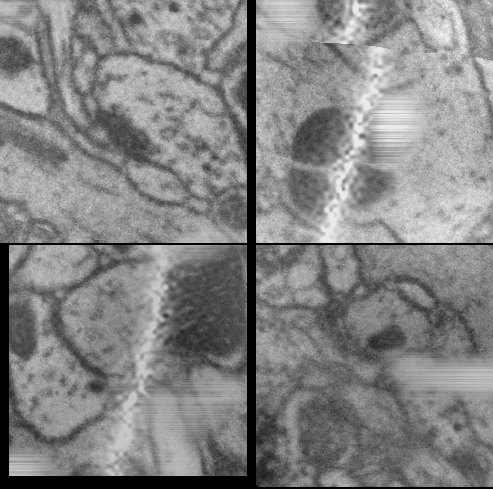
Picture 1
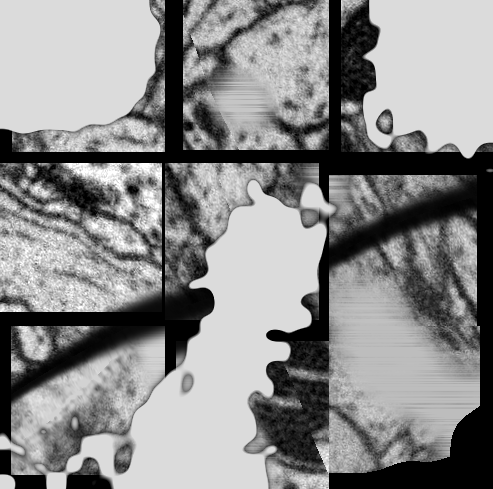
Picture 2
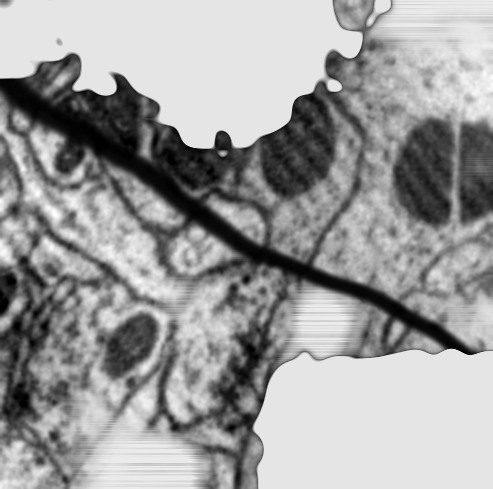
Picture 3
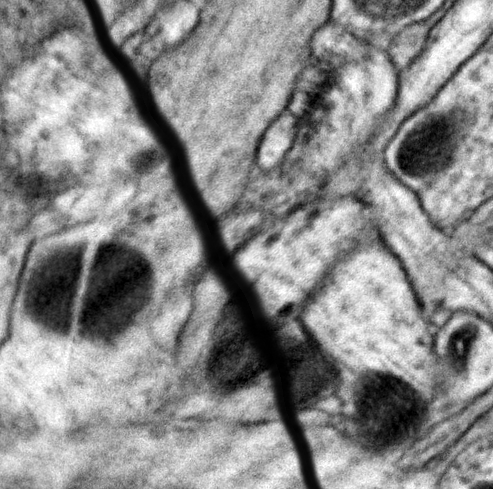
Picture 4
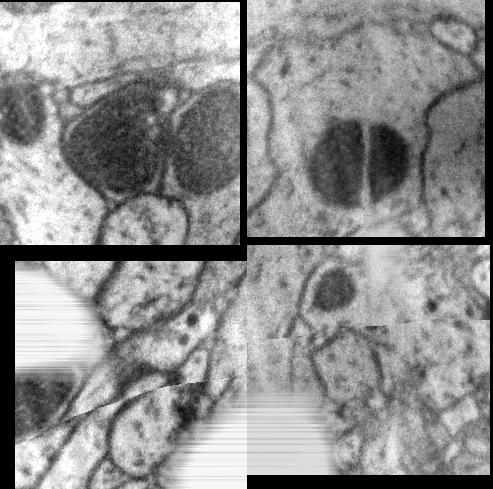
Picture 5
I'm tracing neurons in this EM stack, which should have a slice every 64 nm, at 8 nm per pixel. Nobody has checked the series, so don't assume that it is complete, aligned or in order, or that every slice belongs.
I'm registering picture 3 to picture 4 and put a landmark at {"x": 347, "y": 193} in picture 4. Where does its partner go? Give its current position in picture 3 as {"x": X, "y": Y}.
{"x": 207, "y": 283}

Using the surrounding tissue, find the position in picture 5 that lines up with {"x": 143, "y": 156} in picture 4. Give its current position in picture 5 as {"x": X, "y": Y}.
{"x": 338, "y": 290}

